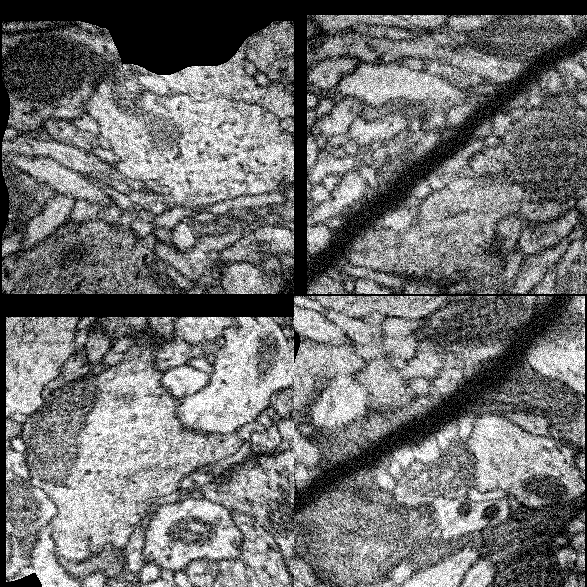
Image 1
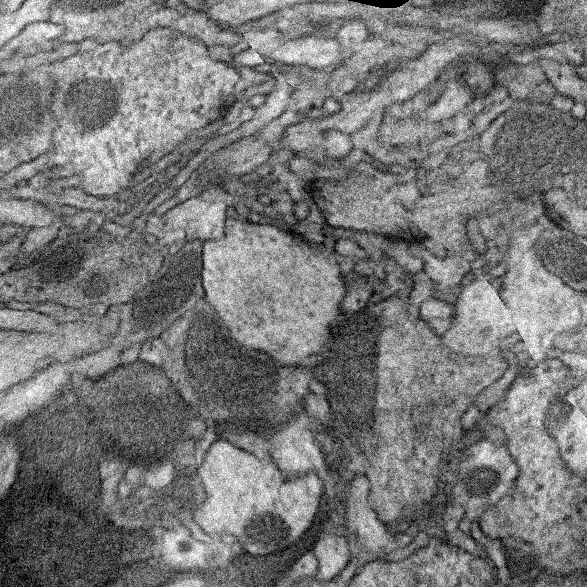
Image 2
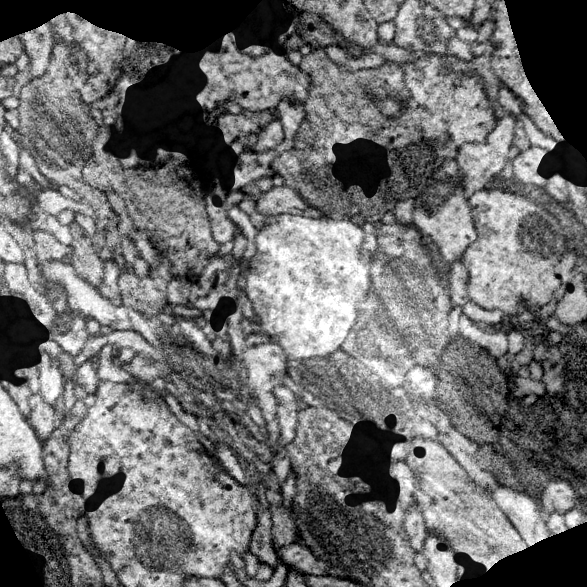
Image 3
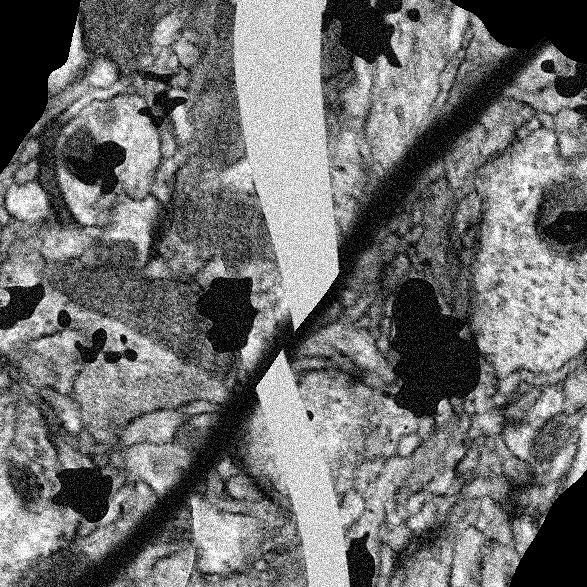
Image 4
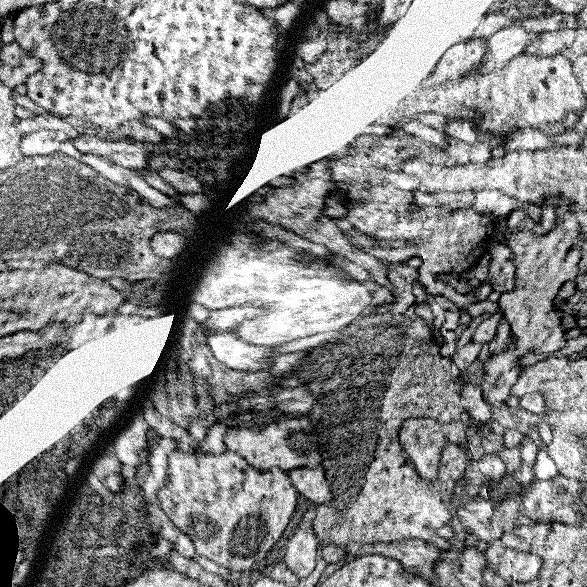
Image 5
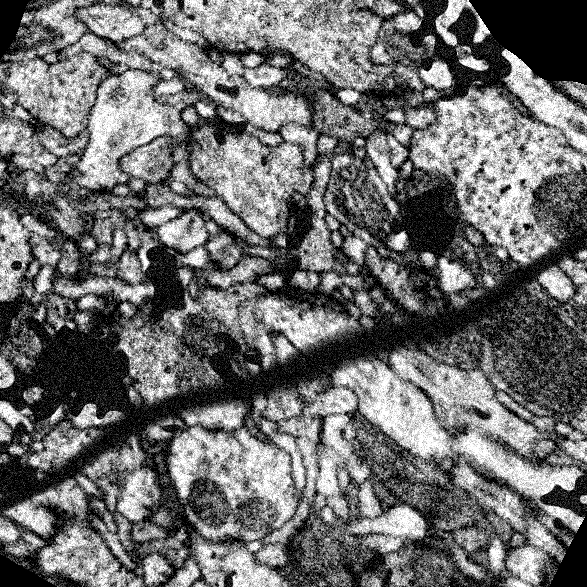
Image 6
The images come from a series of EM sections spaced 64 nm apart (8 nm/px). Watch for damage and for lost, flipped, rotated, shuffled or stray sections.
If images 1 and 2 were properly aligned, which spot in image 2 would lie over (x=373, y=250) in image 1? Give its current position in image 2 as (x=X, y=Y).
(x=353, y=211)

